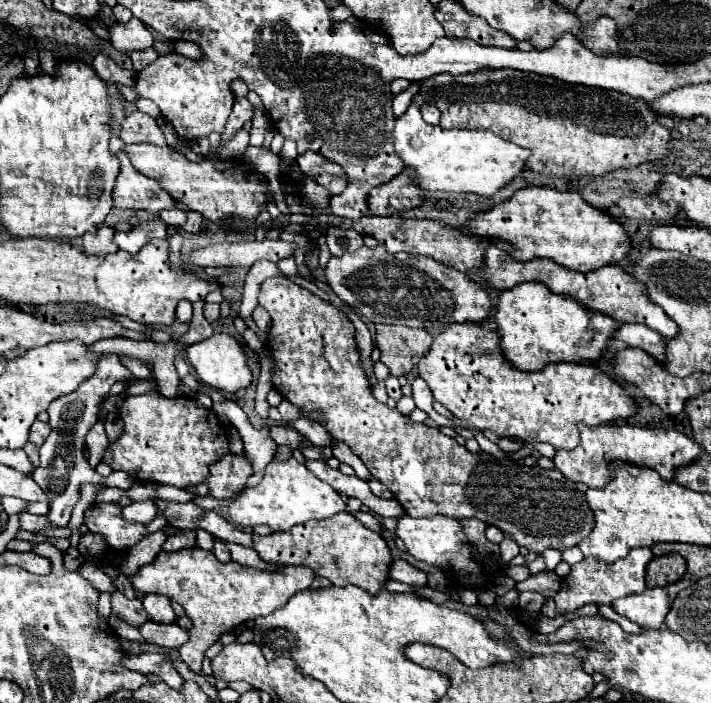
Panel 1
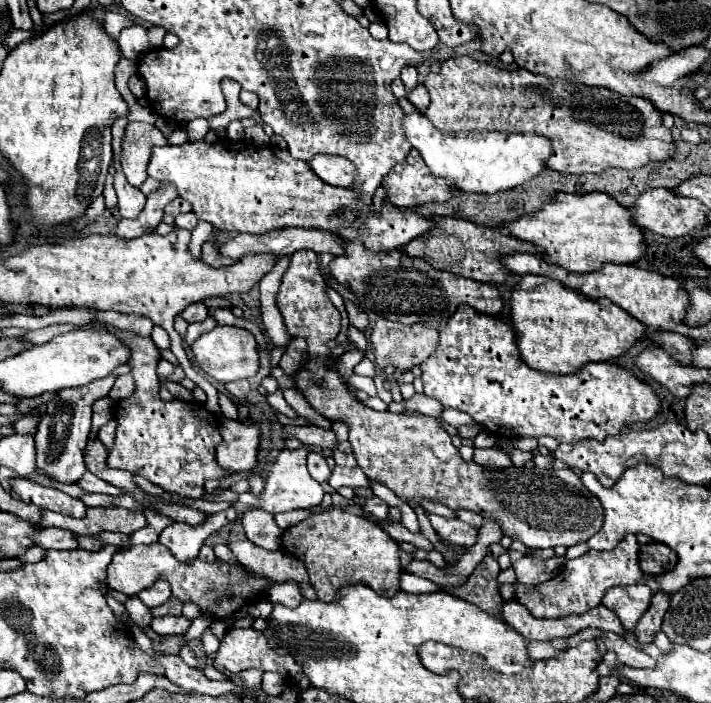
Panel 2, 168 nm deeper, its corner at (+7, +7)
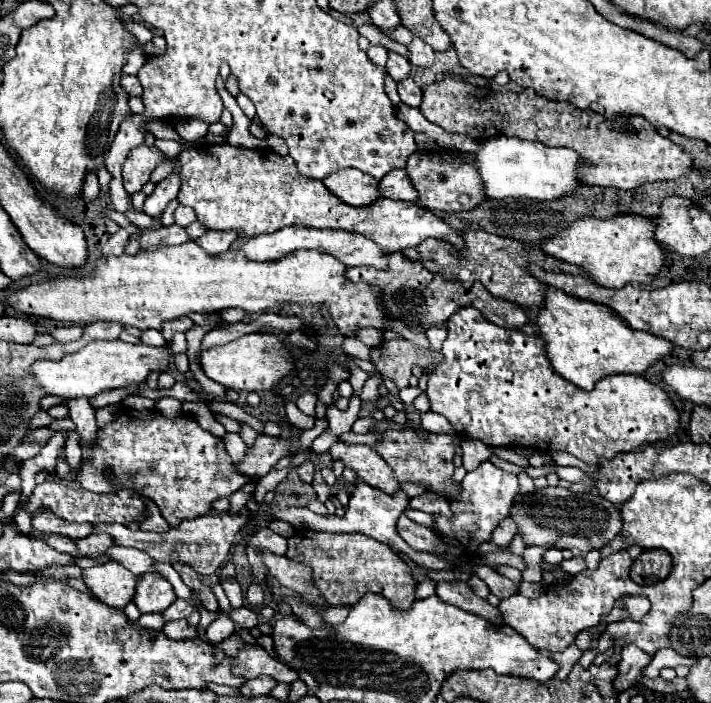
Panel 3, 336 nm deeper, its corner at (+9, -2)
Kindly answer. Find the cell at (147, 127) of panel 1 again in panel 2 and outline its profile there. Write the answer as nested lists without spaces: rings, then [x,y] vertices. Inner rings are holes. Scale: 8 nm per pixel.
[[[129,122],[121,144],[121,168],[131,186],[141,186],[147,180],[147,162],[153,146],[165,146],[167,140],[153,124]]]

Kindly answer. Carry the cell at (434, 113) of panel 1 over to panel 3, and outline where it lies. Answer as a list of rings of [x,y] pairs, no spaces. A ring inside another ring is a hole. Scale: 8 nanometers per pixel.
[[[405,79],[401,83],[397,83],[397,91],[399,91],[399,97],[403,103],[411,105],[411,107],[419,107],[421,105],[421,99],[423,99],[423,93],[421,89],[415,85],[413,79]]]

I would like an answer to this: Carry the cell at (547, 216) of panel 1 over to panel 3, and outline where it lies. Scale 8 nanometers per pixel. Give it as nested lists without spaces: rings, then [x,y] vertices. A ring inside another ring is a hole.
[[[617,215],[613,219],[577,219],[561,231],[561,237],[545,239],[541,249],[571,265],[583,267],[591,279],[603,287],[621,287],[627,283],[645,283],[665,265],[665,251],[653,239],[653,223],[641,215]]]

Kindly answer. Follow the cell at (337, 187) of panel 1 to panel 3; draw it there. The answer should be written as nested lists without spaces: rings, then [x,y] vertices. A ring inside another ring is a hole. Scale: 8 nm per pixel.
[[[341,169],[339,173],[333,173],[327,179],[323,179],[323,183],[343,203],[353,207],[371,205],[381,197],[379,181],[359,169]]]

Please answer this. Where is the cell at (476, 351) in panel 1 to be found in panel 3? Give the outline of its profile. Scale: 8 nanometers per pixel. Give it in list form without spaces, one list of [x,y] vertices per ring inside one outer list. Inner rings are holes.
[[[465,307],[465,309],[459,309],[457,313],[453,313],[447,321],[447,329],[449,329],[449,335],[443,343],[443,361],[441,365],[437,365],[437,369],[429,375],[429,383],[427,383],[427,397],[431,401],[431,411],[443,415],[451,427],[461,435],[461,437],[467,437],[467,439],[477,439],[489,447],[529,447],[529,449],[535,449],[535,451],[545,451],[545,453],[555,453],[555,451],[567,451],[571,455],[575,455],[577,459],[585,461],[585,463],[601,463],[603,459],[613,459],[617,453],[625,453],[625,451],[633,451],[633,449],[639,449],[643,445],[649,445],[649,443],[657,443],[657,441],[669,441],[671,437],[677,435],[679,431],[679,413],[673,405],[673,401],[669,399],[669,395],[653,385],[651,381],[643,379],[641,375],[609,375],[601,381],[595,383],[595,389],[593,391],[583,391],[579,389],[577,385],[565,381],[563,377],[559,377],[559,373],[555,373],[555,369],[549,365],[549,359],[545,357],[545,341],[541,341],[537,335],[527,335],[519,329],[503,329],[503,327],[497,327],[493,323],[489,323],[477,309],[473,307]]]

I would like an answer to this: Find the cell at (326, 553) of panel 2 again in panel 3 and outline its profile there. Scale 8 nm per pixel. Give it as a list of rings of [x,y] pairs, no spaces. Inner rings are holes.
[[[299,529],[291,535],[287,545],[287,557],[305,563],[313,569],[315,583],[329,605],[355,605],[367,593],[379,593],[387,597],[397,609],[409,609],[413,605],[417,581],[411,575],[409,565],[385,543],[365,537],[361,533],[323,533]]]

